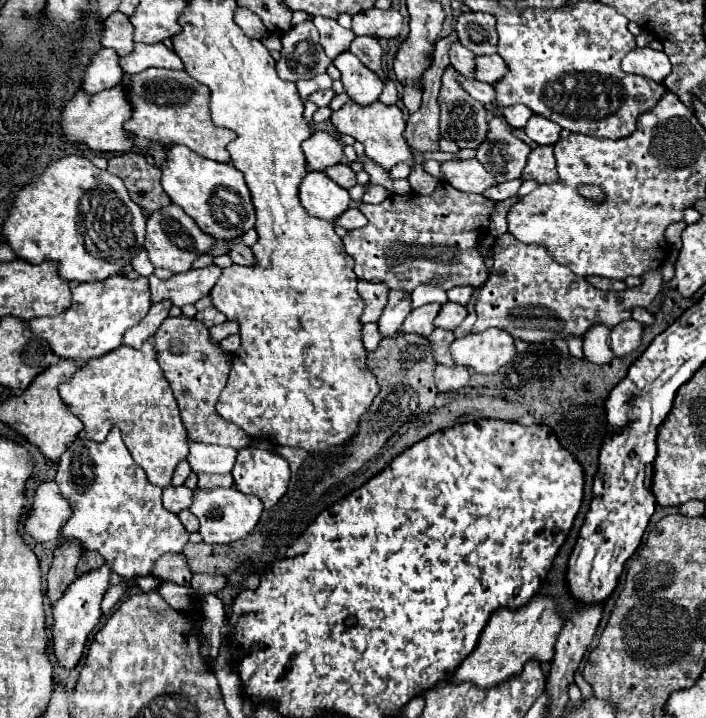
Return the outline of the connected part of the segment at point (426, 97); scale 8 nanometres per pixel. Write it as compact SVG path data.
M452 30L446 38L440 38L434 48L434 64L422 75L422 102L420 110L412 114L406 122L406 140L412 150L436 152L438 150L438 94L444 70L450 64L448 48L458 40L456 30Z

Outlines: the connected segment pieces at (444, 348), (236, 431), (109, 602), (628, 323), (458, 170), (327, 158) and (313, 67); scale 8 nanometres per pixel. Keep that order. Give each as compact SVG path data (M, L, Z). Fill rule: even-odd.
M436 328L432 334L430 334L430 342L432 342L432 352L434 352L434 358L438 364L446 364L446 366L456 366L456 362L452 360L452 354L450 354L450 344L454 342L454 332L450 330L440 330Z
M188 316L166 318L160 330L154 334L154 346L156 346L158 362L164 370L164 376L170 380L170 386L174 390L174 398L178 402L180 416L188 430L188 436L196 442L230 446L236 450L246 448L250 444L250 438L246 436L246 432L238 428L236 424L224 420L214 408L228 380L232 358L226 356L218 344L212 344L208 340L208 328L196 318L188 318Z
M122 580L122 582L118 582L118 584L112 584L110 588L108 588L108 592L104 594L104 600L102 600L102 612L104 614L108 614L110 610L112 610L112 606L122 598L122 594L126 592L126 588L128 588L128 584Z
M624 320L614 326L614 342L612 342L612 352L618 356L626 356L634 352L640 346L640 334L642 334L642 324L636 320Z
M472 158L472 160L460 160L460 162L442 162L442 174L448 184L462 192L482 194L484 190L496 186L496 178L484 170L484 166Z
M314 132L308 140L302 142L308 170L326 170L332 164L342 160L342 142L326 132Z
M312 20L296 24L288 36L282 36L282 58L276 62L282 80L298 82L326 72L332 60L326 56L320 34Z

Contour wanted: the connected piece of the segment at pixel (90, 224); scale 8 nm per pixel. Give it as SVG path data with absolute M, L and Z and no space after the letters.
M70 154L52 162L32 184L24 186L16 194L16 202L10 208L10 216L4 224L6 242L18 254L18 258L32 264L56 260L60 264L60 276L70 282L98 282L122 274L122 270L132 264L132 258L144 250L144 232L146 216L130 200L122 180L106 170L96 168L88 158L78 154Z

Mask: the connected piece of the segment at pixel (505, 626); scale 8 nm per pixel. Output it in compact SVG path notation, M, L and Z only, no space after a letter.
M534 596L528 602L528 606L522 606L518 610L508 610L508 608L496 610L490 616L486 628L482 630L476 648L472 650L470 656L464 658L464 662L456 670L452 682L456 684L472 682L478 688L492 688L508 680L510 676L520 674L528 660L550 662L560 628L562 620L556 614L556 606L546 596Z

